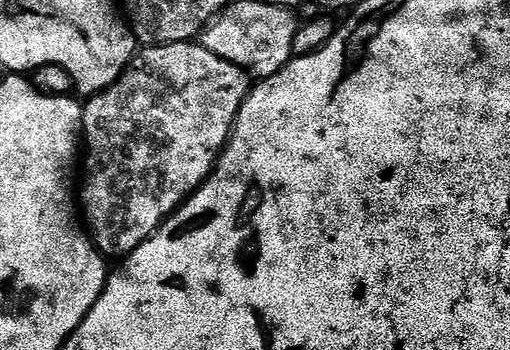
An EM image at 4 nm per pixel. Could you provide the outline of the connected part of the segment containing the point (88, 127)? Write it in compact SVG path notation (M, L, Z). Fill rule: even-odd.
M189 41L187 43L171 43L161 47L144 47L137 50L129 61L128 68L121 73L118 79L104 91L91 96L83 104L82 163L84 159L84 188L81 189L80 195L78 191L78 203L82 208L82 219L86 224L87 234L101 255L109 260L120 261L125 255L134 253L134 249L138 249L138 245L142 245L142 241L150 238L208 180L212 170L216 167L216 160L220 158L221 151L232 135L232 127L236 124L240 106L243 105L249 90L250 76L248 72L242 70L238 65L210 53L210 49L206 49L203 42Z

